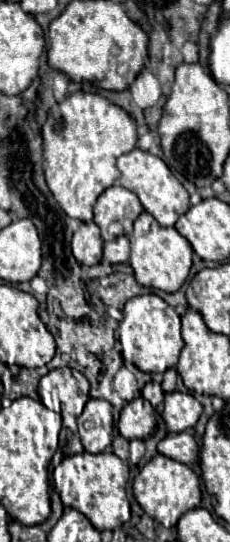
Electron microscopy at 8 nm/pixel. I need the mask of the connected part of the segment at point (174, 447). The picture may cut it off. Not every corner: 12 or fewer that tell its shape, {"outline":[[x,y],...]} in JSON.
{"outline":[[168,433],[158,451],[192,465],[199,457],[194,437]]}

